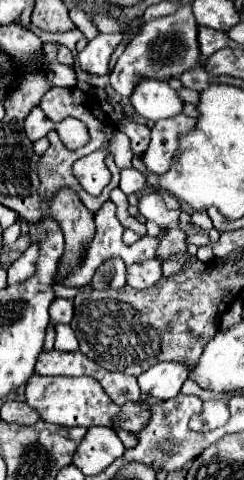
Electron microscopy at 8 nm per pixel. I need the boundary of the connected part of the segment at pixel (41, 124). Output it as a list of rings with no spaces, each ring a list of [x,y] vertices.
[[[34,107],[30,115],[26,117],[26,135],[30,141],[38,141],[40,137],[46,137],[46,133],[54,129],[54,123],[48,121],[48,117],[42,113],[40,107]]]

